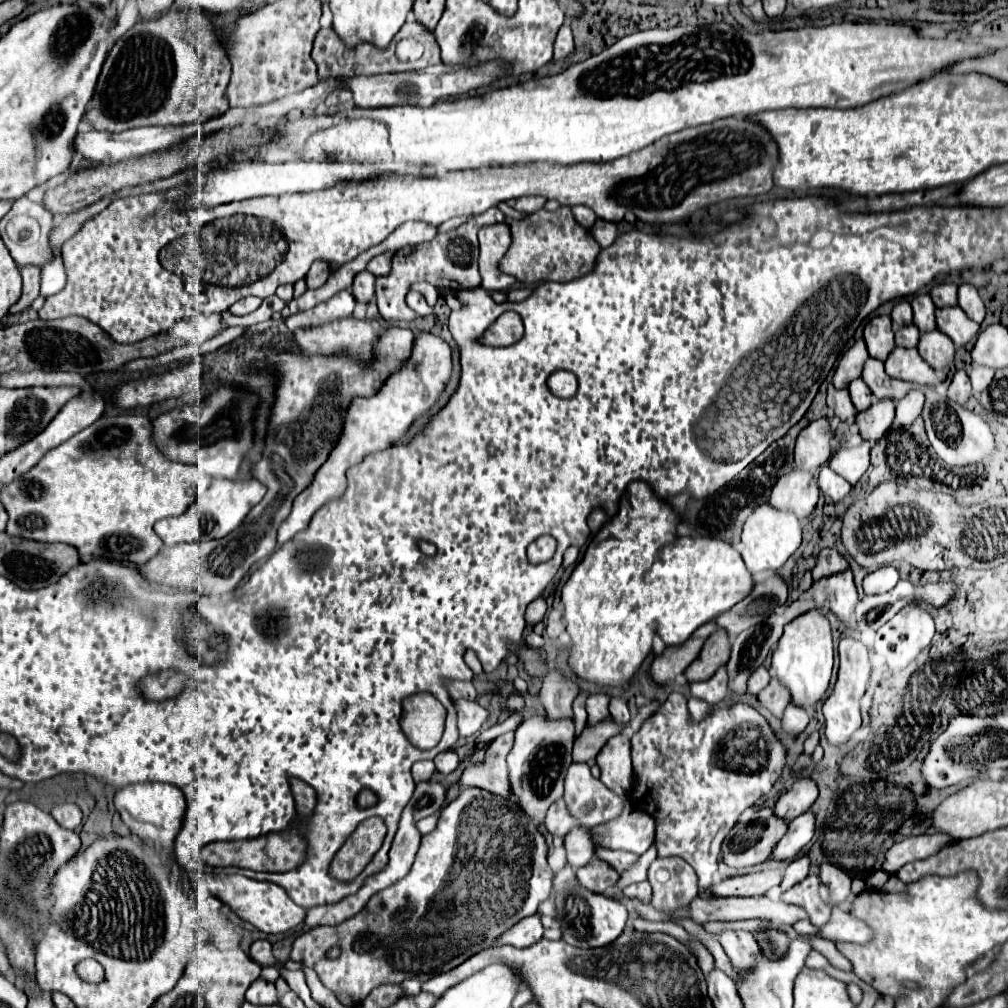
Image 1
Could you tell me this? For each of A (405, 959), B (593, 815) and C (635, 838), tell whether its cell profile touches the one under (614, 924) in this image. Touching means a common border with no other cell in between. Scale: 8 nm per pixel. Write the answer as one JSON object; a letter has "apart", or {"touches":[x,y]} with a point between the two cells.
{"A":{"touches":[551,885]},"B":"apart","C":"apart"}

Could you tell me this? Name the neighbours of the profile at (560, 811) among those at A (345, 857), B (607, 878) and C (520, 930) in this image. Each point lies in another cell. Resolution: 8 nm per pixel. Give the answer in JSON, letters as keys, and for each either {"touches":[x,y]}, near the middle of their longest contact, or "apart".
{"A":"apart","B":"apart","C":"apart"}

